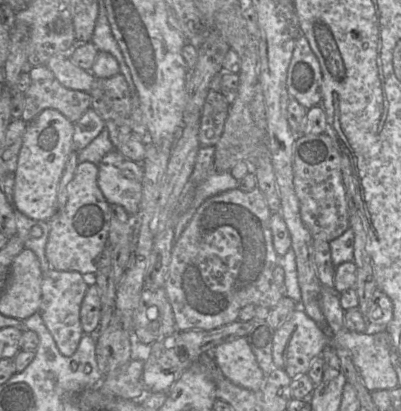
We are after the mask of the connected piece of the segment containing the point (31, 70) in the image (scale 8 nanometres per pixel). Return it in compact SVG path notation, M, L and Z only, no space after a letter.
M29 66L24 72L29 74L31 84L23 93L23 121L31 122L43 110L54 109L72 123L76 123L91 108L89 92L64 87L47 66Z

